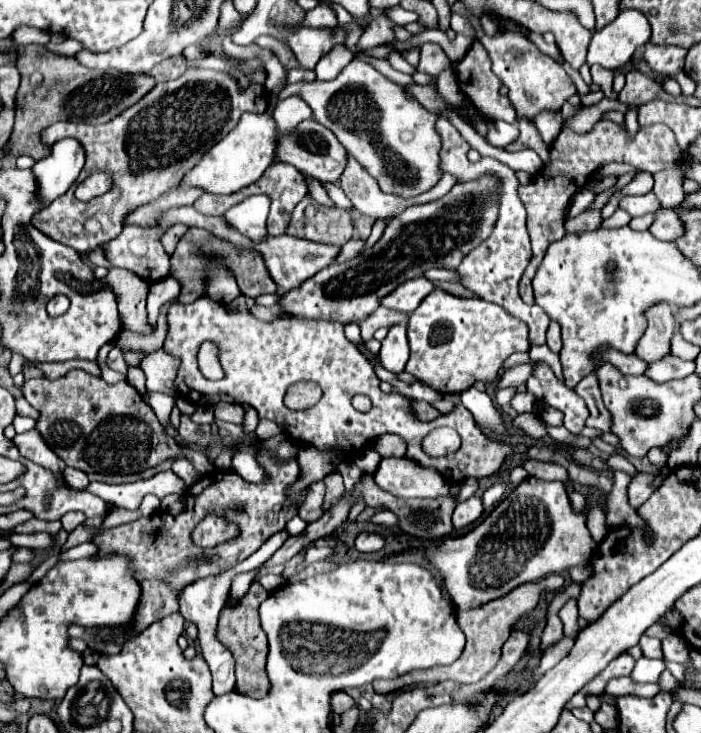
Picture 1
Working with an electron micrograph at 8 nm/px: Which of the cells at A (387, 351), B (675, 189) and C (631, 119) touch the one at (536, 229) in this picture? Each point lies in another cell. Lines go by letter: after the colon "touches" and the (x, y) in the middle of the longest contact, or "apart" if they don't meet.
A: apart
B: touches (667, 169)
C: touches (628, 134)

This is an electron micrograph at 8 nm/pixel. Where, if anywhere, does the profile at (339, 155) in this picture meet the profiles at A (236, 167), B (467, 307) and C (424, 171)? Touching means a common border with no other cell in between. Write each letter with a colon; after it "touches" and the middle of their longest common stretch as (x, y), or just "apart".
A: touches (274, 147)
B: apart
C: touches (333, 134)

